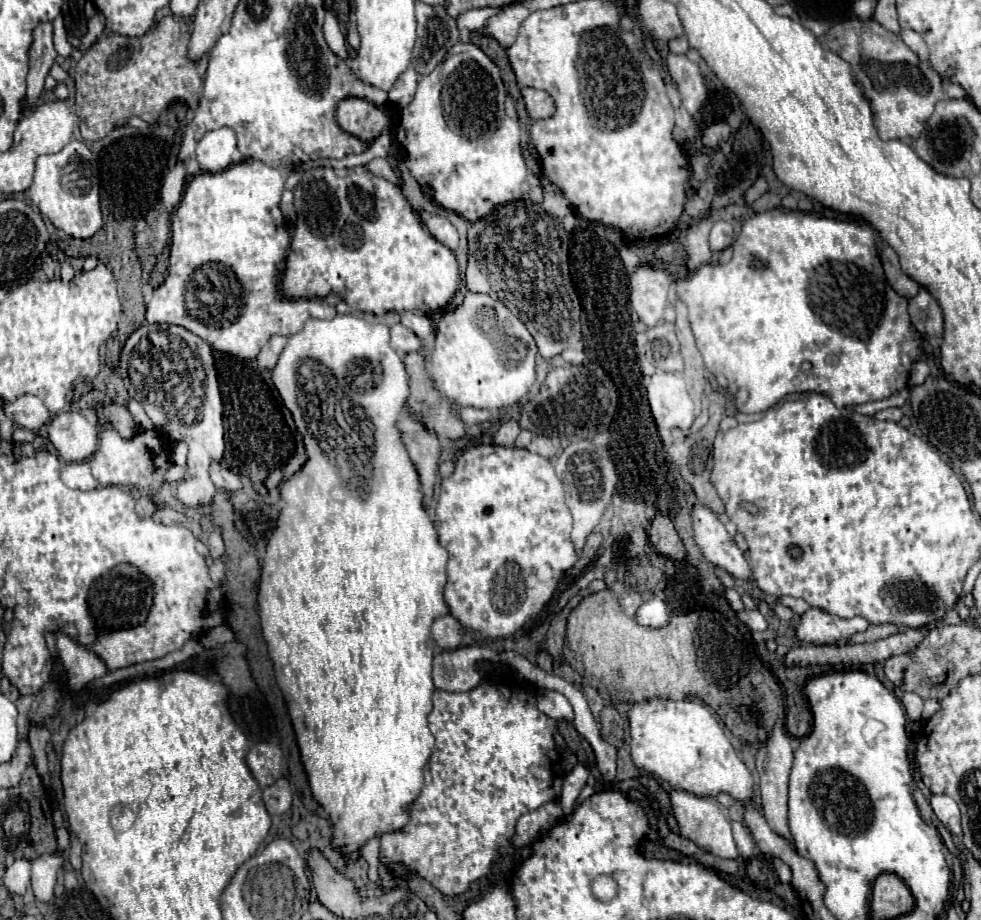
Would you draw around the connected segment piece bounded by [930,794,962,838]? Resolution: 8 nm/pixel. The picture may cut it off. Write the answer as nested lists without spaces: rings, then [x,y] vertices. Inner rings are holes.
[[[934,794],[930,798],[930,804],[932,804],[932,810],[938,816],[938,820],[956,838],[960,838],[962,836],[962,828],[960,828],[960,810],[958,810],[958,804],[950,796],[940,796],[940,794]]]

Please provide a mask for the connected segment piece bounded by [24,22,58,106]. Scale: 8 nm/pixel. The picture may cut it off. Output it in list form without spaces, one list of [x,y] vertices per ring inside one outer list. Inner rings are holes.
[[[52,22],[38,24],[34,30],[34,42],[30,46],[30,72],[28,72],[28,92],[26,92],[26,106],[32,106],[42,88],[44,88],[44,78],[48,76],[54,60],[56,60],[56,50],[52,44]]]

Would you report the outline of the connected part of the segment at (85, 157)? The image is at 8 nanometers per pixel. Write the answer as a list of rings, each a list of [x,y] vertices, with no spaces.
[[[70,140],[60,152],[50,156],[38,156],[34,182],[28,188],[28,196],[34,206],[56,228],[74,238],[90,238],[102,228],[100,212],[100,178],[96,176],[98,162],[90,148],[80,140]]]

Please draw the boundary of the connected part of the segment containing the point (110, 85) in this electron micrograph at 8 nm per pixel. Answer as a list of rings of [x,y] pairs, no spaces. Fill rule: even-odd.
[[[166,16],[158,20],[142,38],[102,34],[76,64],[76,114],[84,140],[100,140],[114,126],[130,116],[156,122],[160,112],[174,100],[190,100],[196,110],[202,94],[202,78],[196,62],[188,58],[190,26],[184,20]],[[92,72],[96,80],[106,80],[106,88],[92,90]]]

